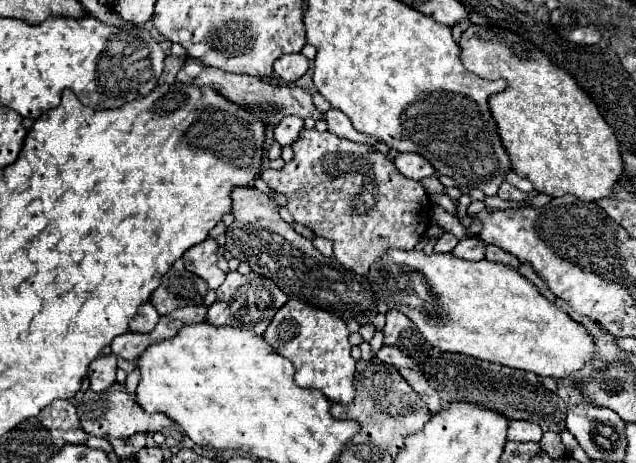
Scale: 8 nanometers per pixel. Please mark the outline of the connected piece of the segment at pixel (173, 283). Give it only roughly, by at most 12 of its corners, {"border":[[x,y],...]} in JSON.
{"border":[[171,268],[151,294],[159,314],[203,304],[207,282]]}

